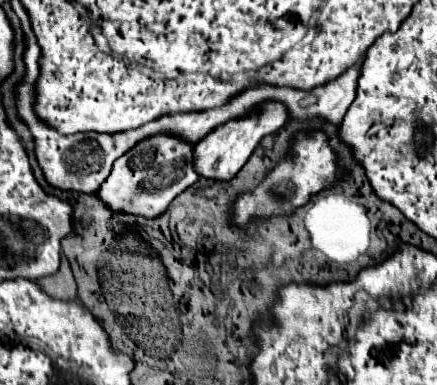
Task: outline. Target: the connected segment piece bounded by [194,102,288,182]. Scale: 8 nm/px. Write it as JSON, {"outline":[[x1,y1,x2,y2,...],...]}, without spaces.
{"outline":[[268,102,246,118,232,120,224,126,218,126,214,132,210,132,206,138,202,138,194,146,194,170,198,172,198,176,206,176,208,180,222,180,222,182,232,180,240,172,240,168,246,164,246,160,252,156,258,142,266,134,278,132,286,124,286,120,288,120,286,108,278,102]]}

